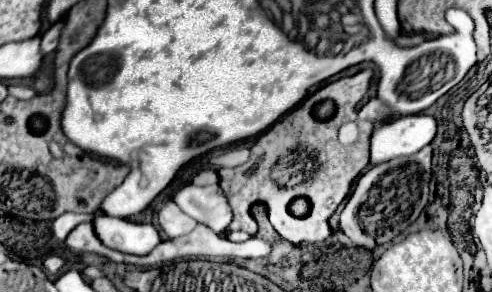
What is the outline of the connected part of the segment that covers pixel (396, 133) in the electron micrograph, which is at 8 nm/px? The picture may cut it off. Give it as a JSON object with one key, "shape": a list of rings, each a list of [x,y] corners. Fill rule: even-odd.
{"shape":[[[426,114],[396,118],[384,128],[374,130],[370,138],[370,164],[382,164],[392,158],[412,156],[432,142],[436,134],[436,120]]]}

